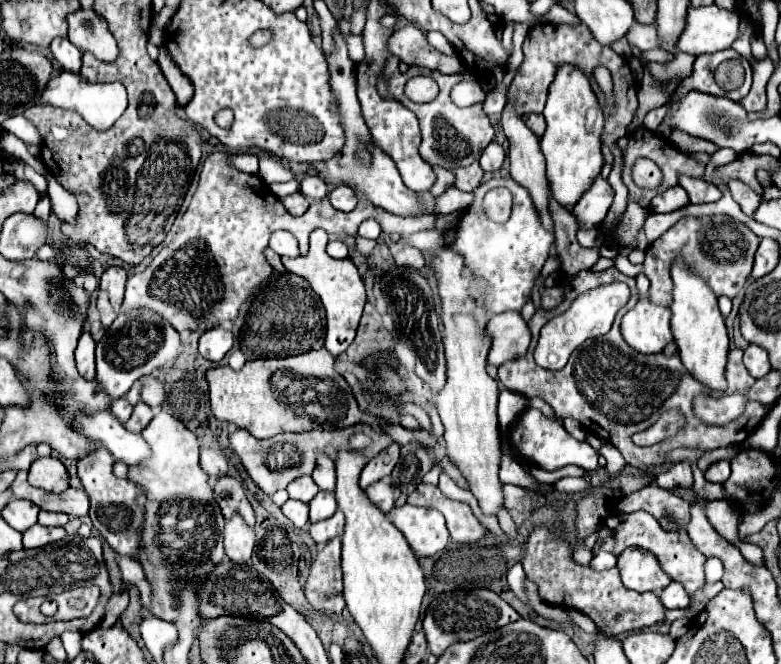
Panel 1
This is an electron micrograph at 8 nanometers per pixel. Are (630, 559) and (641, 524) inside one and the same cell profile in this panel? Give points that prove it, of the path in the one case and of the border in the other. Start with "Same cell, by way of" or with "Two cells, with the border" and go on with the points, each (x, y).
Two cells, with the border (618, 557), (619, 554), (622, 554), (630, 547), (649, 550), (649, 552), (652, 552), (657, 557), (661, 568), (663, 568), (672, 581)

